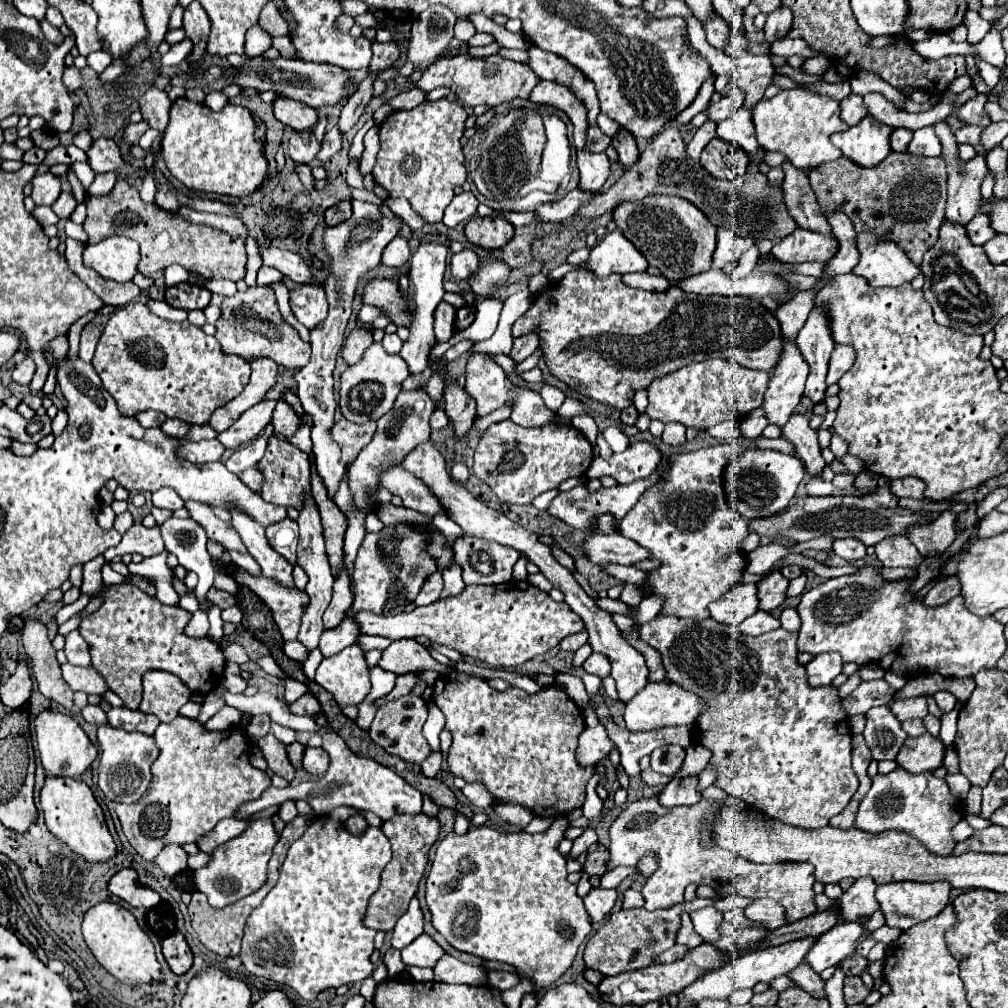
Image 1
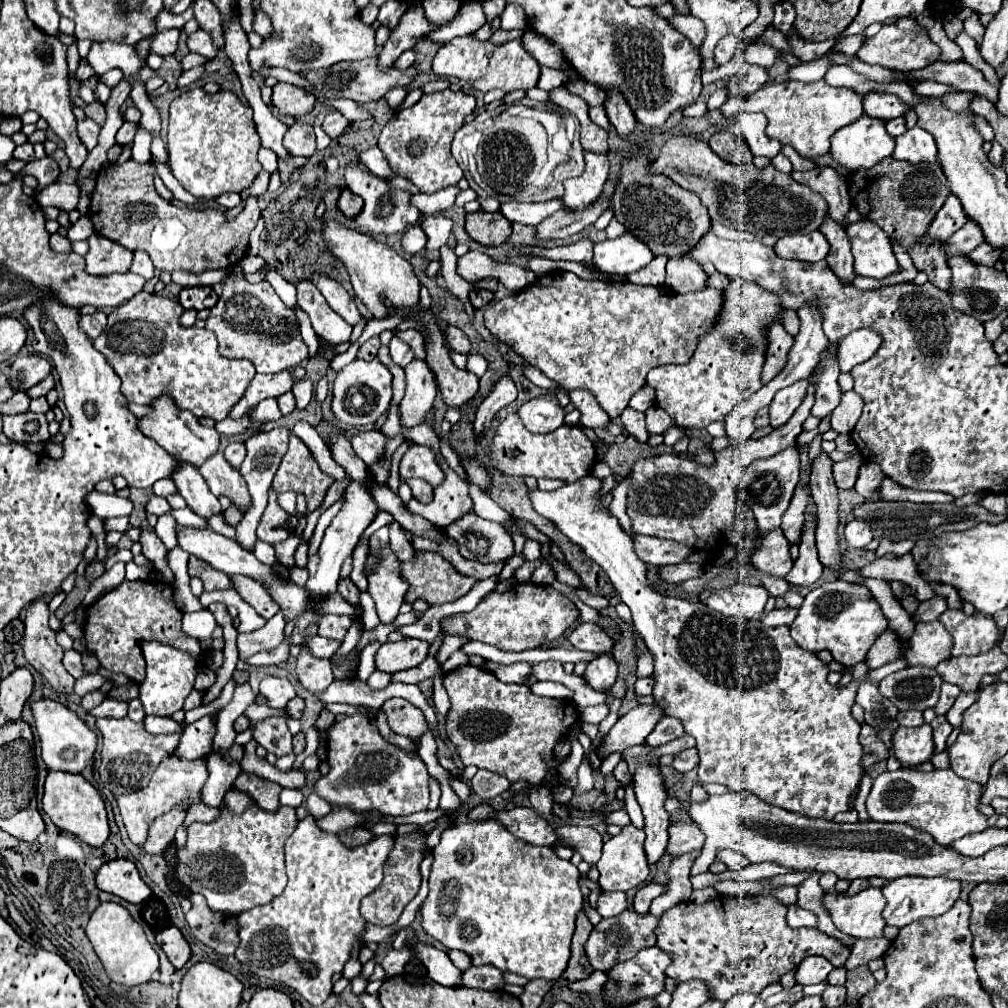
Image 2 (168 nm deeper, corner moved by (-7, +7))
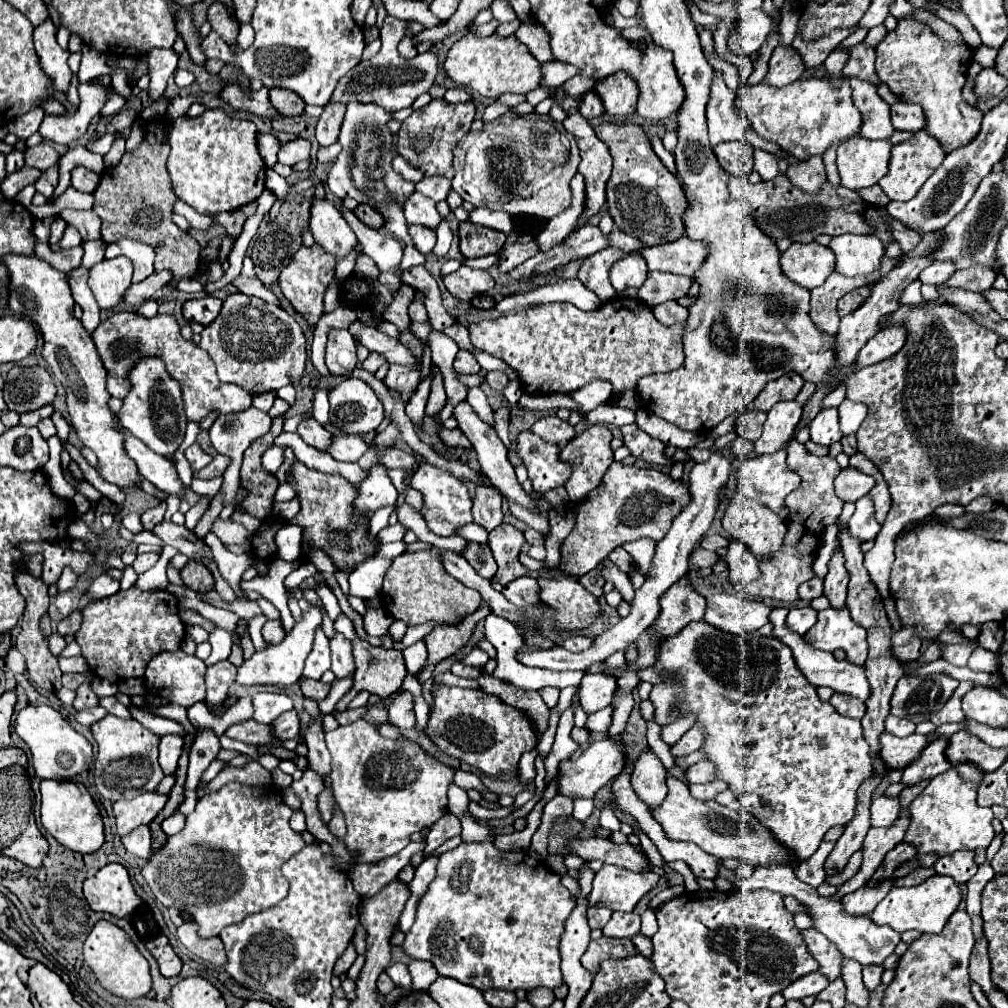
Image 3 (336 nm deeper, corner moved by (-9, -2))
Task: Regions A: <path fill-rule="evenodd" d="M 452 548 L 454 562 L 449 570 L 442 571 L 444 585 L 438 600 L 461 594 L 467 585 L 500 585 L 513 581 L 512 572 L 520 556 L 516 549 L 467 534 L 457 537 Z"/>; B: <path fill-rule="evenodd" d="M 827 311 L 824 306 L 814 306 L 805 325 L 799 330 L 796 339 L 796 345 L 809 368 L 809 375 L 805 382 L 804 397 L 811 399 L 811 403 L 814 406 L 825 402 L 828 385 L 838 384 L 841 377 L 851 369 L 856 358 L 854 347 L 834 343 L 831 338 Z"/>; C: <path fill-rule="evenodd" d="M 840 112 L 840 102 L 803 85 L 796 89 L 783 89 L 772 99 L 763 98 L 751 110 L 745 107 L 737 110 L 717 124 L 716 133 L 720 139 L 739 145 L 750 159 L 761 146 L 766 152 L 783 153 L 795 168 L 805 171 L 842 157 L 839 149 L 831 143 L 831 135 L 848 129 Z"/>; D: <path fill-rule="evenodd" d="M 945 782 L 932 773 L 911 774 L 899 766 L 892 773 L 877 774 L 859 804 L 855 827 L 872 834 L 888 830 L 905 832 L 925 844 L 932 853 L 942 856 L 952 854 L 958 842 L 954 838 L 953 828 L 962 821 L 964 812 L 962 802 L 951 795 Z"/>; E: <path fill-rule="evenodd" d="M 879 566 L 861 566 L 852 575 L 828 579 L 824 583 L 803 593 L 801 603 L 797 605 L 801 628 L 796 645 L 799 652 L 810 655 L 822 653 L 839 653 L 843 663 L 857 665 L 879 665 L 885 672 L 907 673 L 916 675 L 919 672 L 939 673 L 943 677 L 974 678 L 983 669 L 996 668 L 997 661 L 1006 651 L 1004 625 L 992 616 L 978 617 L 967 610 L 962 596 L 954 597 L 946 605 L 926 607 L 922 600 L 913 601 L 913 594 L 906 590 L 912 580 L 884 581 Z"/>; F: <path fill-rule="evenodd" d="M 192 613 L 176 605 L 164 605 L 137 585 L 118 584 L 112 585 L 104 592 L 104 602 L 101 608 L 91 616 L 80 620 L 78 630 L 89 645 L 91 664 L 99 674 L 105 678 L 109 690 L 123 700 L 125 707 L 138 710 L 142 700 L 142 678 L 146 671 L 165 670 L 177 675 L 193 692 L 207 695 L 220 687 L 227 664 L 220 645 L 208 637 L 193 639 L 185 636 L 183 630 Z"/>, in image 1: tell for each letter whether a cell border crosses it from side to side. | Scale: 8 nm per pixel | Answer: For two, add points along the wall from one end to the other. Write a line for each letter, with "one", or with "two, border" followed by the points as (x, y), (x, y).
A: two, border (454, 562), (460, 567), (461, 578), (465, 585)
B: two, border (835, 343), (827, 365), (825, 377), (827, 385)
C: two, border (750, 110), (751, 123), (759, 145)
D: one
E: one
F: one

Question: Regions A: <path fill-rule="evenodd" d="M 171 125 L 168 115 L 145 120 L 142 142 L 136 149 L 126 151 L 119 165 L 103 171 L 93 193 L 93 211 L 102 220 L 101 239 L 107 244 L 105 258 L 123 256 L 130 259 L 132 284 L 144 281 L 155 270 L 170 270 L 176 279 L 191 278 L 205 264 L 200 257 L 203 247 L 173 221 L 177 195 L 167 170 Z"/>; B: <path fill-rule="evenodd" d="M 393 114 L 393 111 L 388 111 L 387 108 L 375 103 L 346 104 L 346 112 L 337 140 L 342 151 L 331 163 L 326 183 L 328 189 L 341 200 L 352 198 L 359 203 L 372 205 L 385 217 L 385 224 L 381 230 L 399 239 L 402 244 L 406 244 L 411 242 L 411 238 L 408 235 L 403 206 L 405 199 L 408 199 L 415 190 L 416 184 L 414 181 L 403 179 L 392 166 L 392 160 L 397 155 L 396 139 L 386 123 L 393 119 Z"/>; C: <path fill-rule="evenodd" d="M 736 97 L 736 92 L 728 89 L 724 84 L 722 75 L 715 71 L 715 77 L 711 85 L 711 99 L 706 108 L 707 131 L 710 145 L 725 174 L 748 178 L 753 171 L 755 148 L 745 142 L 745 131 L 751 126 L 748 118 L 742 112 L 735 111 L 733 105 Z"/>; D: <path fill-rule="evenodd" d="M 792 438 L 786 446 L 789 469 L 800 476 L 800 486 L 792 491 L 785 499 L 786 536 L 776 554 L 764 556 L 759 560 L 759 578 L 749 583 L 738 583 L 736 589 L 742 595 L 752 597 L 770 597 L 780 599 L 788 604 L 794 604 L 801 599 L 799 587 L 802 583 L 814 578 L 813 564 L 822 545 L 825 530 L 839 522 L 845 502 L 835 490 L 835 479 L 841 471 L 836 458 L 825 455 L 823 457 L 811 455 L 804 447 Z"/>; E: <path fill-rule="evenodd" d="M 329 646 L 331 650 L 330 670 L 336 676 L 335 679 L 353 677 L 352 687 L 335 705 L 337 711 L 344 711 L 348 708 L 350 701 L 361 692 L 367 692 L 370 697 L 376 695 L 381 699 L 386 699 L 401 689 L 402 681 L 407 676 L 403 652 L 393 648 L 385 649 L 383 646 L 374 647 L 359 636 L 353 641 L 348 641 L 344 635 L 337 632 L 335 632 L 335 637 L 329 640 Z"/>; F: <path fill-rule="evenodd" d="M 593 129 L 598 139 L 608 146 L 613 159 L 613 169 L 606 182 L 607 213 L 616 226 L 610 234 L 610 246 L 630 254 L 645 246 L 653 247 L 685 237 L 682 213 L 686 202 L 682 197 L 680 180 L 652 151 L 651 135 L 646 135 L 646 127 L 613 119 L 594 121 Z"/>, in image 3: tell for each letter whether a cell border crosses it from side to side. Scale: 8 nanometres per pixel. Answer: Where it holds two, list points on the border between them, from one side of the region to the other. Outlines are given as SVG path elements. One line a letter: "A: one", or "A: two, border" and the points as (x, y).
A: two, border (107, 244), (123, 238), (145, 242), (154, 251), (155, 269)
B: one
C: two, border (744, 142), (742, 140), (729, 140), (720, 142), (713, 148)
D: one
E: two, border (351, 641), (355, 667), (353, 676)
F: two, border (616, 229), (632, 234), (645, 245)

